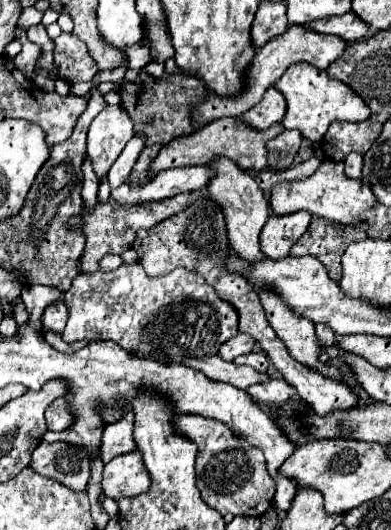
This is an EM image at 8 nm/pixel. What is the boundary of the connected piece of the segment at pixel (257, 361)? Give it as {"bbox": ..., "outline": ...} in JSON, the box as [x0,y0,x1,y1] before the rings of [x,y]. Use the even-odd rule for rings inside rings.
{"bbox":[233,353,269,373],"outline":[[[247,353],[247,355],[237,357],[233,363],[237,363],[237,365],[249,365],[249,367],[257,369],[259,373],[267,373],[267,369],[269,369],[269,361],[267,361],[265,353]]]}

